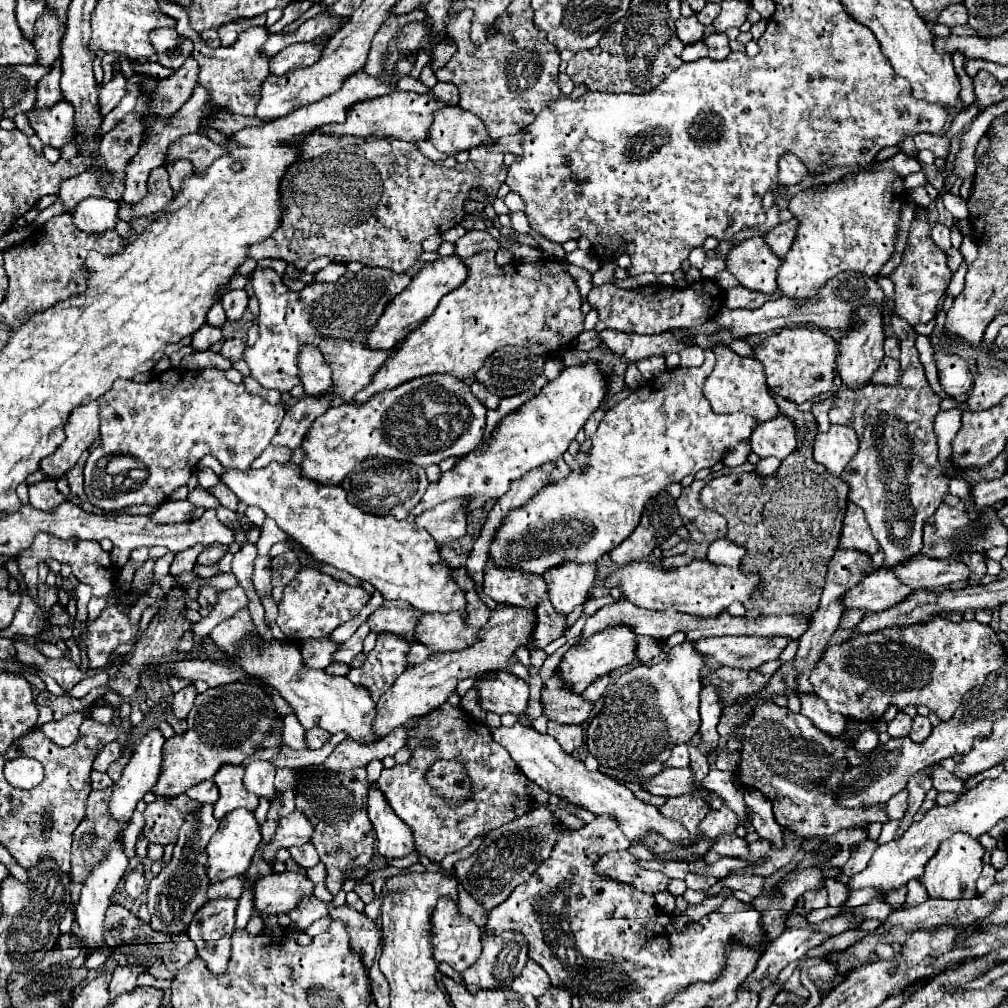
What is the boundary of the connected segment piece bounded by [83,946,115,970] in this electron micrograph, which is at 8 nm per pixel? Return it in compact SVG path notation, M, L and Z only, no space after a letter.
M106 946L106 947L97 949L93 952L90 952L90 954L86 958L83 966L87 970L91 970L91 969L95 969L95 968L98 969L111 956L111 953L114 949L115 948L113 948L113 947Z

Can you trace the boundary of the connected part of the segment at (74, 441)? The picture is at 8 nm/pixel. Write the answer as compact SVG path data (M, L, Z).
M86 403L72 411L64 425L66 441L56 449L54 455L42 459L40 471L48 479L60 479L68 469L76 465L80 455L92 445L92 441L98 437L98 403Z

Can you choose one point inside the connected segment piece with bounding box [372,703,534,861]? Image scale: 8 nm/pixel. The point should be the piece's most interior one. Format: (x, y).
(500, 793)

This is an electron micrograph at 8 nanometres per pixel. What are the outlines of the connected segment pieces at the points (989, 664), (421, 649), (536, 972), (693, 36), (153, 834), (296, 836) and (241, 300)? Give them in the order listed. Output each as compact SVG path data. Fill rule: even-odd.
M936 617L922 625L908 625L904 629L890 627L872 635L856 637L854 641L846 641L846 645L840 643L828 647L818 665L812 669L810 683L814 687L814 693L826 701L830 711L842 713L846 719L852 721L880 721L888 705L896 705L898 709L904 709L906 705L926 705L942 721L948 721L960 705L964 693L976 685L982 685L986 675L994 669L1000 669L1004 661L1006 649L992 627L982 625L978 621L952 623L942 617Z
M414 645L412 649L410 649L410 665L418 665L418 663L422 663L422 661L426 661L426 657L432 657L434 653L430 653L428 649L426 649L426 645Z
M528 961L522 975L514 981L514 991L520 993L520 995L526 995L526 993L532 993L532 995L542 995L546 993L546 989L550 987L550 981L546 977L546 971L534 963L534 961Z
M692 13L690 17L680 17L676 21L676 35L682 43L696 43L700 39L704 39L704 33L706 33L706 25L698 23L698 17L696 13Z
M188 795L158 797L154 803L146 805L142 837L146 837L148 843L176 843L178 829L190 809L194 809L194 801Z
M298 809L292 811L290 815L282 817L280 829L278 829L274 841L266 847L264 857L268 861L272 861L274 855L276 855L276 851L280 847L292 847L292 845L304 845L304 843L308 843L310 841L310 833L312 833L310 819L304 813L298 813Z
M244 289L240 291L228 291L224 297L222 297L222 305L224 305L224 311L226 311L226 317L230 321L238 321L244 313L244 309L248 307L248 295Z

